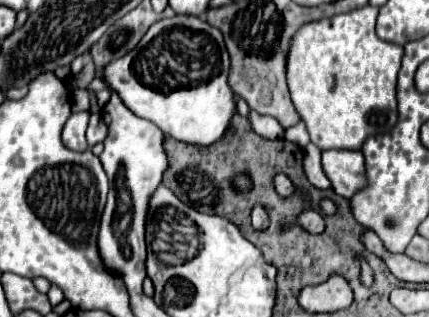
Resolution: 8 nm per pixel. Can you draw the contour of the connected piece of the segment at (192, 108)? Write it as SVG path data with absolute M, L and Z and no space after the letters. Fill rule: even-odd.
M175 16L175 18L165 18L155 22L133 52L105 66L103 76L107 84L113 90L117 90L123 104L131 112L159 126L163 134L179 142L209 146L223 140L237 112L235 92L229 86L229 70L231 70L231 62L223 42L223 34L215 26L209 26L205 20L197 16Z

